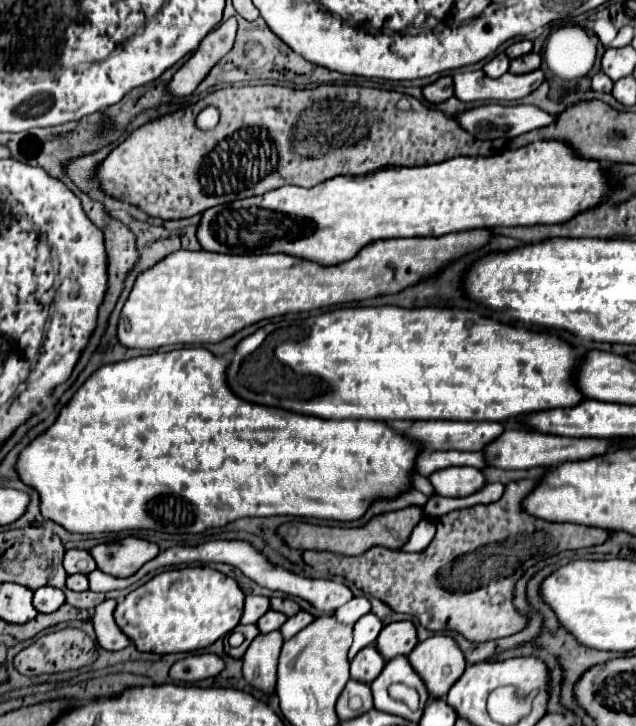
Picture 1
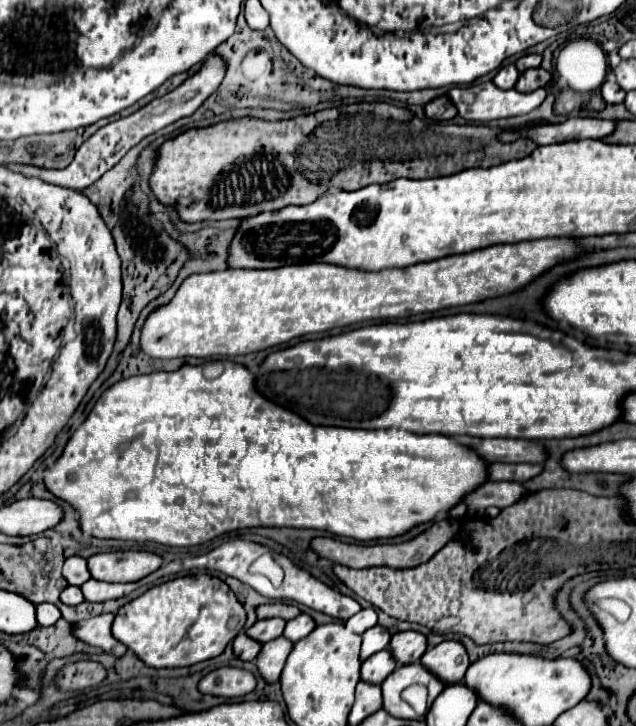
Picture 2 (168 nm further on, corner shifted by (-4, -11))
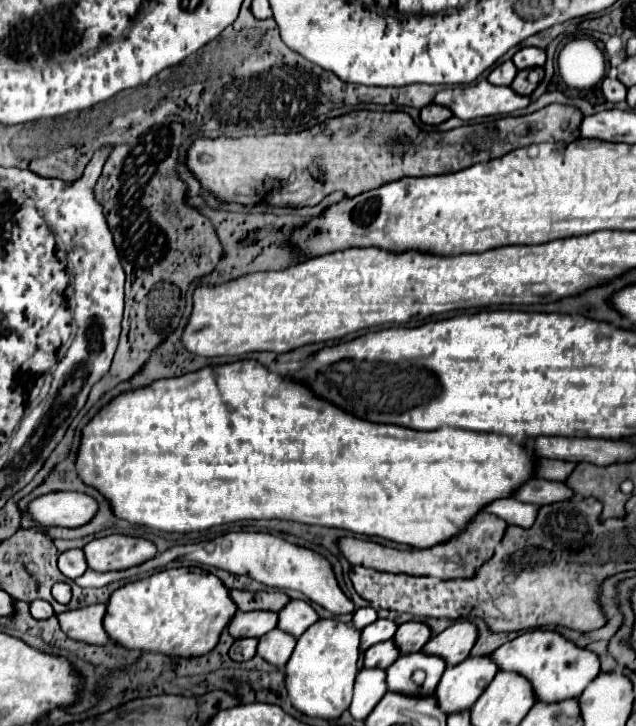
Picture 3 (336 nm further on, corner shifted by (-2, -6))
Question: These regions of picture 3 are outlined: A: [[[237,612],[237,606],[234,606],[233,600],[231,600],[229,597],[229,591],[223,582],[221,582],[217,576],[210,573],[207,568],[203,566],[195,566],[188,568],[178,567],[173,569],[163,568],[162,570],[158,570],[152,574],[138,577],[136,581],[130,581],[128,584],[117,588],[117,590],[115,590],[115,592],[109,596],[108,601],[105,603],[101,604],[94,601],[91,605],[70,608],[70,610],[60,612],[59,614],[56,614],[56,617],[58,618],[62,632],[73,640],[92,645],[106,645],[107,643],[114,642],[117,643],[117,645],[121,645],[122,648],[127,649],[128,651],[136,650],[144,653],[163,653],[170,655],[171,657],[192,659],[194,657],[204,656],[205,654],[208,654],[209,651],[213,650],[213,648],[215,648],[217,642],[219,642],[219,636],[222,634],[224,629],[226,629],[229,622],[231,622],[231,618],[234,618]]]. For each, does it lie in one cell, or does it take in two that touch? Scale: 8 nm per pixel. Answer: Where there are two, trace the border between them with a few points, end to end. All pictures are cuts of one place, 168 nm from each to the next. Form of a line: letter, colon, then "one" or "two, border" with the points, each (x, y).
A: two, border (105, 602), (102, 625), (111, 641)

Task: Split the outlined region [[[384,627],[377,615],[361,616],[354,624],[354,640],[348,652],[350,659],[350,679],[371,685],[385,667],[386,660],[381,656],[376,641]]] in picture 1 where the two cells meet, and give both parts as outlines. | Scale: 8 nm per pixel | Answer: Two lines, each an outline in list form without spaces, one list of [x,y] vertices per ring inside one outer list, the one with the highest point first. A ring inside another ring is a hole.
[[[372,612],[361,616],[354,624],[354,640],[348,652],[348,659],[355,659],[355,655],[359,651],[366,648],[366,646],[376,643],[383,627],[384,623]]]
[[[373,643],[359,651],[355,659],[350,659],[350,679],[371,685],[381,674],[385,664],[384,656],[381,656],[376,643]]]

